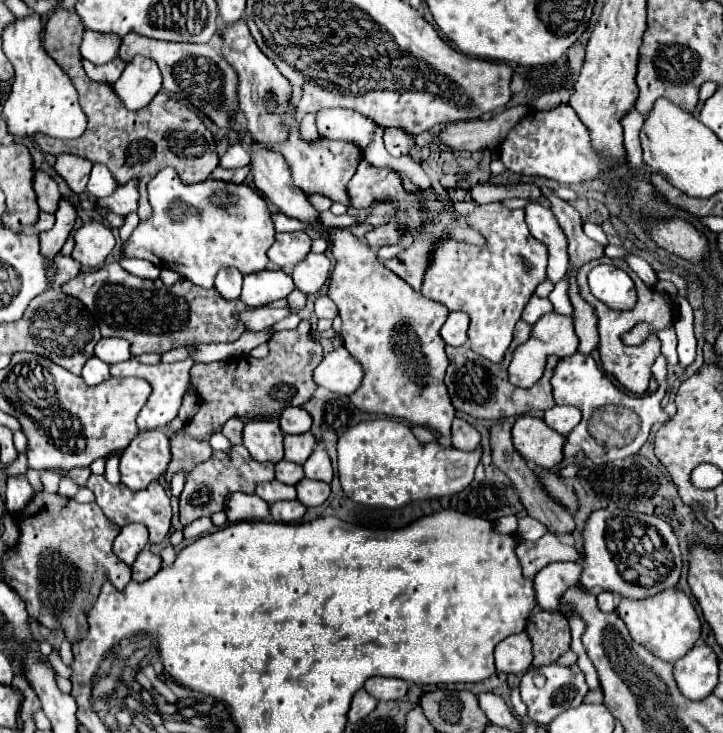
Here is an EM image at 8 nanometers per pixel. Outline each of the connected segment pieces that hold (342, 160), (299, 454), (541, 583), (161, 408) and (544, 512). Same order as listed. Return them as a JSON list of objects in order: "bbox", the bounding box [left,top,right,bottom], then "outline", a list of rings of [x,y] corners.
[{"bbox":[281,114,363,208],"outline":[[[291,114],[285,116],[283,124],[289,128],[289,140],[281,146],[281,154],[289,162],[295,186],[301,188],[305,194],[323,194],[331,202],[339,202],[349,208],[351,200],[347,194],[347,184],[353,178],[357,164],[363,158],[363,152],[355,144],[349,144],[349,142],[331,142],[325,138],[319,138],[315,144],[303,142],[303,138],[299,136],[297,122],[293,120]]]},{"bbox":[285,432,315,464],"outline":[[[311,432],[305,434],[285,434],[285,460],[295,462],[295,464],[303,464],[315,446],[315,438]]]},{"bbox":[535,562,583,610],"outline":[[[553,562],[535,576],[537,602],[545,610],[559,610],[561,598],[569,588],[579,586],[583,564],[579,562]]]},{"bbox":[111,358,195,430],"outline":[[[129,358],[125,362],[119,362],[119,364],[113,364],[111,366],[111,376],[139,376],[139,378],[145,378],[153,392],[149,396],[149,400],[145,402],[145,406],[141,408],[139,416],[137,416],[137,426],[139,430],[155,430],[155,428],[163,428],[163,424],[169,424],[177,412],[179,412],[179,406],[181,406],[181,398],[183,398],[183,392],[187,390],[189,386],[189,370],[195,362],[191,358],[183,360],[183,362],[177,362],[177,364],[155,364],[155,366],[145,366],[141,362],[137,362],[135,358]]]},{"bbox":[489,420,575,536],"outline":[[[503,420],[503,422],[497,422],[495,426],[491,426],[489,428],[489,438],[491,438],[493,464],[511,478],[511,482],[517,488],[517,492],[521,496],[521,502],[523,502],[525,510],[529,512],[529,516],[535,518],[535,520],[539,520],[541,524],[545,524],[551,534],[559,534],[559,536],[573,534],[573,530],[575,530],[573,516],[567,512],[567,508],[563,508],[561,504],[557,504],[555,500],[551,500],[551,496],[547,496],[547,492],[543,490],[543,486],[537,482],[535,472],[527,466],[527,462],[521,458],[521,454],[513,448],[513,442],[511,442],[511,422]]]}]

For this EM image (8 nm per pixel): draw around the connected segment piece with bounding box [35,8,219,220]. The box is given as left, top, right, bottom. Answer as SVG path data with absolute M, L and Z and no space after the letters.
M57 8L55 14L45 24L43 48L47 54L61 54L61 64L69 64L69 78L79 94L79 104L87 114L87 130L77 140L51 140L51 138L35 138L43 152L53 156L75 154L91 162L105 164L117 184L127 184L129 180L139 182L139 218L151 218L151 206L147 202L147 182L165 166L171 166L179 172L185 184L203 182L217 168L219 156L215 150L213 134L205 128L201 118L189 110L179 100L173 100L165 90L161 90L149 106L139 112L129 112L121 98L117 98L115 90L109 84L93 82L81 64L79 44L83 38L83 26L79 26L79 16L75 12Z

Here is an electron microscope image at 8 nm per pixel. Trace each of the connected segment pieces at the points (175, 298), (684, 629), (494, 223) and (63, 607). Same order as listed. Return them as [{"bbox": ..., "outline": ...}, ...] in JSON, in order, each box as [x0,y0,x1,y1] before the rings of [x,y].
[{"bbox":[61,262,245,356],"outline":[[[111,262],[101,266],[99,270],[91,270],[85,274],[79,274],[77,278],[65,282],[61,286],[61,292],[77,298],[87,306],[87,310],[93,314],[101,336],[119,336],[131,342],[131,356],[139,356],[145,352],[165,354],[179,346],[193,346],[193,344],[217,344],[217,342],[235,342],[245,330],[243,326],[235,326],[235,310],[245,310],[243,302],[223,302],[219,298],[219,292],[215,288],[203,290],[201,286],[195,286],[193,282],[179,280],[173,286],[165,286],[159,278],[157,280],[145,280],[139,276],[129,274],[121,268],[119,262]]]},{"bbox":[617,590,701,664],"outline":[[[665,590],[663,594],[657,594],[655,598],[647,598],[645,602],[635,602],[629,598],[623,598],[617,608],[621,620],[627,624],[631,638],[645,646],[649,652],[653,652],[657,658],[675,664],[679,658],[683,658],[699,640],[701,636],[701,622],[699,616],[691,604],[691,600],[679,592],[679,590]]]},{"bbox":[421,202,547,362],"outline":[[[501,202],[493,204],[483,204],[477,206],[475,212],[463,216],[463,220],[469,226],[479,228],[479,232],[487,238],[487,246],[469,246],[469,244],[459,244],[455,240],[439,240],[439,246],[433,254],[431,266],[425,274],[421,294],[429,300],[443,302],[449,312],[463,310],[470,318],[468,341],[469,348],[475,350],[477,354],[489,358],[491,362],[501,362],[505,350],[511,344],[513,338],[513,328],[521,320],[521,312],[529,298],[533,296],[535,288],[539,282],[545,280],[545,264],[547,264],[547,252],[545,246],[535,240],[529,232],[529,226],[525,222],[525,212],[523,210],[509,210]]]},{"bbox":[1,492,131,644],"outline":[[[37,492],[31,498],[31,502],[23,508],[23,512],[15,516],[15,520],[19,526],[19,540],[15,546],[5,546],[1,558],[1,566],[5,572],[3,582],[11,586],[27,604],[27,612],[31,618],[37,620],[39,610],[39,624],[43,624],[49,630],[61,630],[71,644],[81,642],[89,632],[87,614],[91,606],[97,602],[101,586],[109,580],[117,590],[123,590],[131,580],[131,568],[113,554],[113,540],[117,538],[121,528],[115,522],[111,522],[95,502],[79,504],[73,498],[63,498],[61,494],[49,492]]]}]

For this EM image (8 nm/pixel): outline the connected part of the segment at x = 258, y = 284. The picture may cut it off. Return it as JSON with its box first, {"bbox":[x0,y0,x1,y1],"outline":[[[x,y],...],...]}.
{"bbox":[241,270,295,308],"outline":[[[263,270],[263,272],[255,272],[255,274],[245,276],[241,300],[249,308],[259,308],[259,306],[267,306],[279,298],[289,296],[293,288],[295,286],[291,282],[291,276],[285,274],[283,270],[277,270],[277,272]]]}

